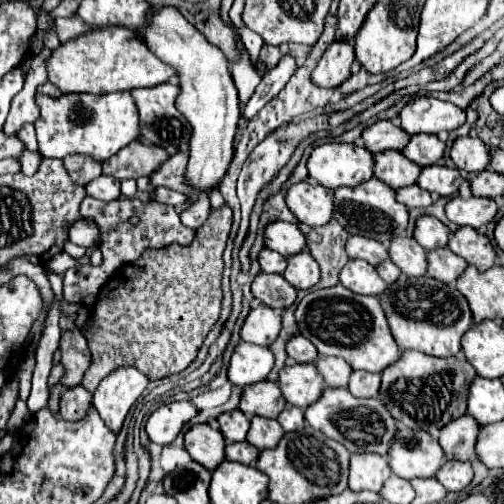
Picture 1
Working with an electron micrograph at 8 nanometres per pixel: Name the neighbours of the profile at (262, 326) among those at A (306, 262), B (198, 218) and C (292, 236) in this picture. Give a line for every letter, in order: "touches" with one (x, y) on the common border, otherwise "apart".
A: apart
B: apart
C: apart

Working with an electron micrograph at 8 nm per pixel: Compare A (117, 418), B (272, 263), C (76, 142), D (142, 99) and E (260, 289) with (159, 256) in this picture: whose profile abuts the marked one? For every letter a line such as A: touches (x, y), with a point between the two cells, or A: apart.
A: touches (133, 367)
B: apart
C: apart
D: apart
E: apart

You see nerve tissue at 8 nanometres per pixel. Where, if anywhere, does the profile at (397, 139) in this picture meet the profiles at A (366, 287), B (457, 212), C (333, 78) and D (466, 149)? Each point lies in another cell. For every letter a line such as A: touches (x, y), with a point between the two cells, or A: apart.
A: apart
B: apart
C: apart
D: apart

